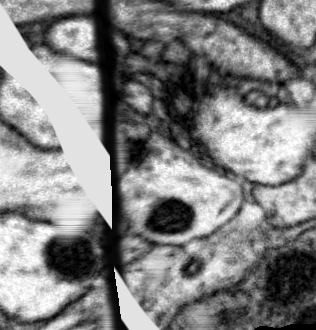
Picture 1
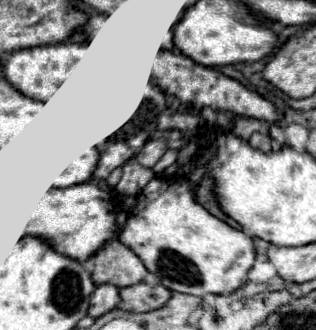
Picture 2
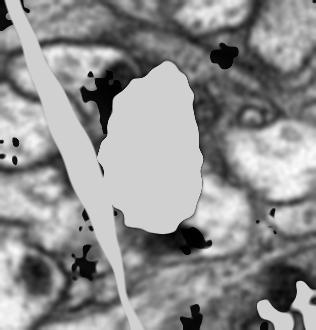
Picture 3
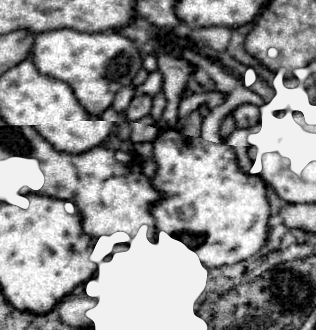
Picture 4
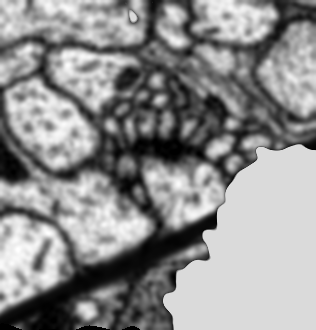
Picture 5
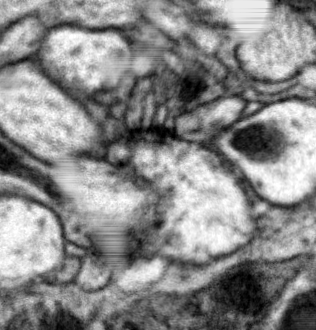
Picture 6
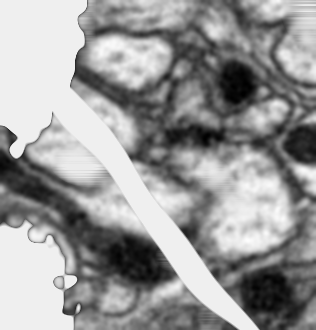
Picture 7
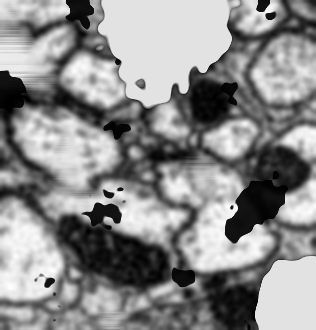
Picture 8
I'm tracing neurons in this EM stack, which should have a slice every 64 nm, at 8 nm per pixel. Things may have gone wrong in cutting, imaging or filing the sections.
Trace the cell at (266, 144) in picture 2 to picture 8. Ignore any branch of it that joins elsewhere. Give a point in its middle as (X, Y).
(233, 140)

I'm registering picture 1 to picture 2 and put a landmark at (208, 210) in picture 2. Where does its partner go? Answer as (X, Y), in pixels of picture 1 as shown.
(210, 162)

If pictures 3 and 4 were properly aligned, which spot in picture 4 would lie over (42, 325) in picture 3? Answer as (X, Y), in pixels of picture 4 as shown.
(71, 303)

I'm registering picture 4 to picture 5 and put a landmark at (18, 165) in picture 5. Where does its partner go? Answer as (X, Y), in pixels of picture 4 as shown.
(40, 151)

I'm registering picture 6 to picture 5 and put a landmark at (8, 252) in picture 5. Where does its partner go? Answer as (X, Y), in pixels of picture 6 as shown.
(6, 233)

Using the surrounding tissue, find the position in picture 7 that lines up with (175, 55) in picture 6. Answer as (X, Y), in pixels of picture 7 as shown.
(214, 57)

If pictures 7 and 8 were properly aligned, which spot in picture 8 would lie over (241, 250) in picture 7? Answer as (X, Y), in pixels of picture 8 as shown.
(213, 269)

